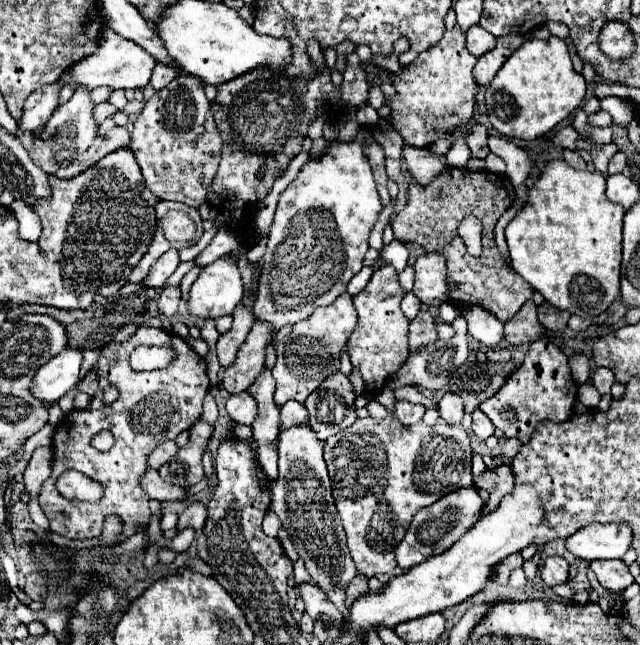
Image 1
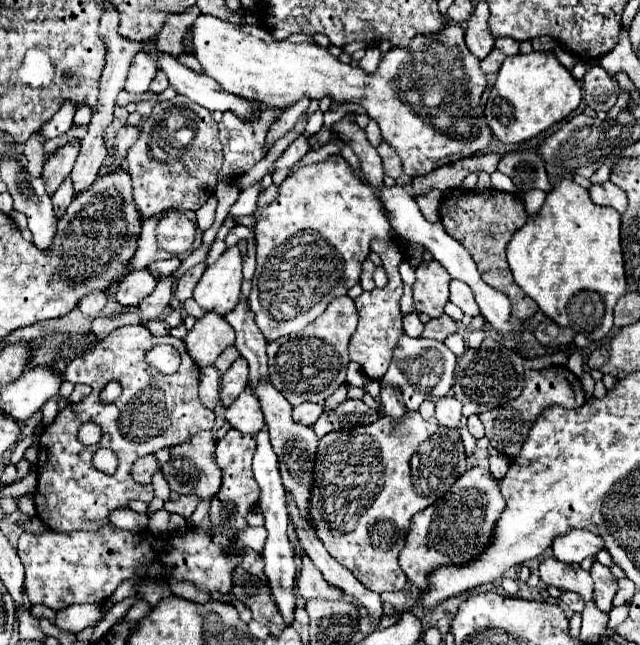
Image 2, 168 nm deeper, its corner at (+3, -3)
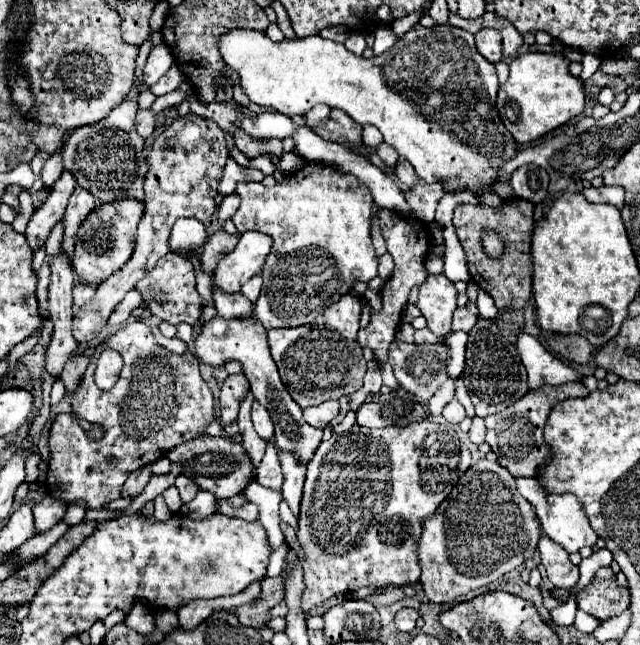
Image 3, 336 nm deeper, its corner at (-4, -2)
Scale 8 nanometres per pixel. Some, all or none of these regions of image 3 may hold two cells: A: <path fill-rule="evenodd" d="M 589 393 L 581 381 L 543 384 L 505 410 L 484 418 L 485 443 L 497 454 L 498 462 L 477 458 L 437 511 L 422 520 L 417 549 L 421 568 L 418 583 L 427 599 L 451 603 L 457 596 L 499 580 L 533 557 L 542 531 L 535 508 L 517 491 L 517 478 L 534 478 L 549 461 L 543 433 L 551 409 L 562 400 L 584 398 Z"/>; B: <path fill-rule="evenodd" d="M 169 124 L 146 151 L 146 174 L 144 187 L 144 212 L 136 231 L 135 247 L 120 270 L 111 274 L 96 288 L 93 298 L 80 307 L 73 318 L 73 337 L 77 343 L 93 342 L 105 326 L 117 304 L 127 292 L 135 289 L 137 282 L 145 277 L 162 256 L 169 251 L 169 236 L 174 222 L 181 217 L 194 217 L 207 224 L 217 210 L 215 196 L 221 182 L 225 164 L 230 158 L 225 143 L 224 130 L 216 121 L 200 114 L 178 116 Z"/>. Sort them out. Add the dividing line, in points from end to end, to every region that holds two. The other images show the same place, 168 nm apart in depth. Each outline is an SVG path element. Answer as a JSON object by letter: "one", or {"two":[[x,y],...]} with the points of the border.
{"A":{"two":[[497,462],[507,470],[516,478]]},"B":"one"}

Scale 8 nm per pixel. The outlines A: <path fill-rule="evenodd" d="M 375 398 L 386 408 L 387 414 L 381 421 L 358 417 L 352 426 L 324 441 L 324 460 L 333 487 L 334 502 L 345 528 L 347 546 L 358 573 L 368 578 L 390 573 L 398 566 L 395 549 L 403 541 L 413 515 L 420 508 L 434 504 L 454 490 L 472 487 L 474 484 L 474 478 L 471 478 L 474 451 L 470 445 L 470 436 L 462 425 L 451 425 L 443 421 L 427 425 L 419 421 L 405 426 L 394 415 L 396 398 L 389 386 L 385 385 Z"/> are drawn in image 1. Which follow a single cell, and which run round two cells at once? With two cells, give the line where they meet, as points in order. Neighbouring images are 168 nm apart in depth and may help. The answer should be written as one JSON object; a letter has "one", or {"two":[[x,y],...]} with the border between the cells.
{"A":"one"}

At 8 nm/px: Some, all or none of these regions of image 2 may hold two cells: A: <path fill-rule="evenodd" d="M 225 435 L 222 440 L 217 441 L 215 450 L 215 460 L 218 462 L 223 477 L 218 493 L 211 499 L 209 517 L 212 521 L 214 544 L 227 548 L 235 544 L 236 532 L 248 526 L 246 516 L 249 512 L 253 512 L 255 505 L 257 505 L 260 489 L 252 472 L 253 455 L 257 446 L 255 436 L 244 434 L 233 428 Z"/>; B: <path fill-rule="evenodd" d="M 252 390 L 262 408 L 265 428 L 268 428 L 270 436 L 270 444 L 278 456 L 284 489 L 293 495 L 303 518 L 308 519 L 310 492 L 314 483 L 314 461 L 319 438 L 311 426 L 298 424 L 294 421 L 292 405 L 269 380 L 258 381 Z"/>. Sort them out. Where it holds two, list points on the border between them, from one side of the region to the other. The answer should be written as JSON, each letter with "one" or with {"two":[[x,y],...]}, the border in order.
{"A":"one","B":"one"}

